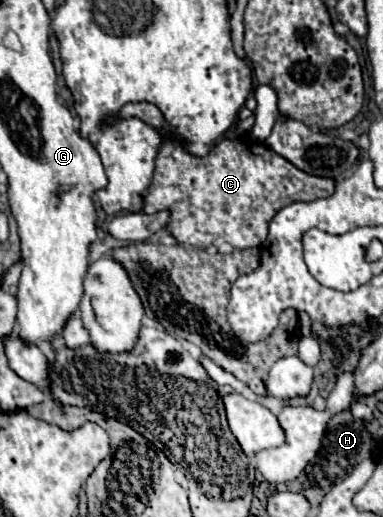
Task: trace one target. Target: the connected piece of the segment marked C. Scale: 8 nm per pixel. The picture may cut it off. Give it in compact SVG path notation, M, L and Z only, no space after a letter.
M169 135L157 153L157 165L145 213L169 211L167 231L181 245L211 247L229 243L237 249L259 247L267 239L267 225L275 211L295 201L315 201L335 191L335 181L315 177L271 151L263 143L245 145L239 139L219 141L209 155L191 155L185 143Z

